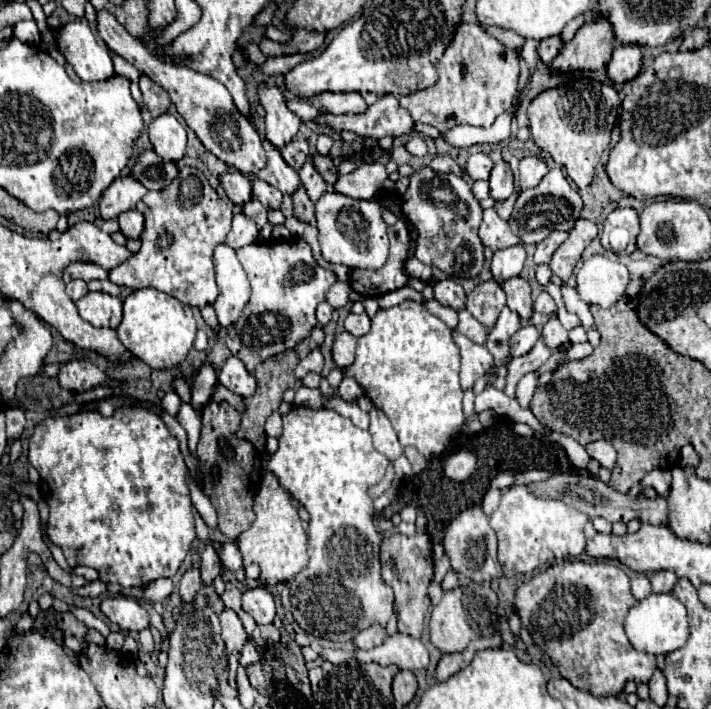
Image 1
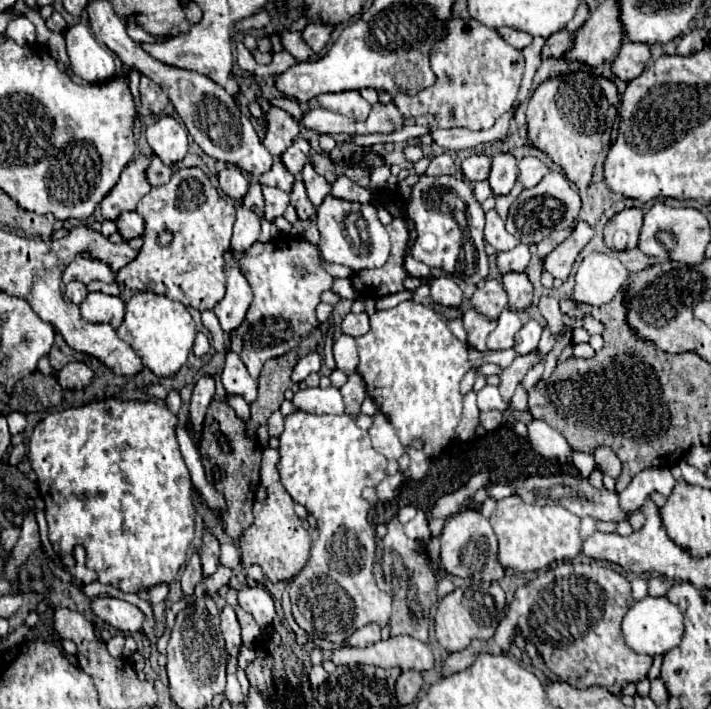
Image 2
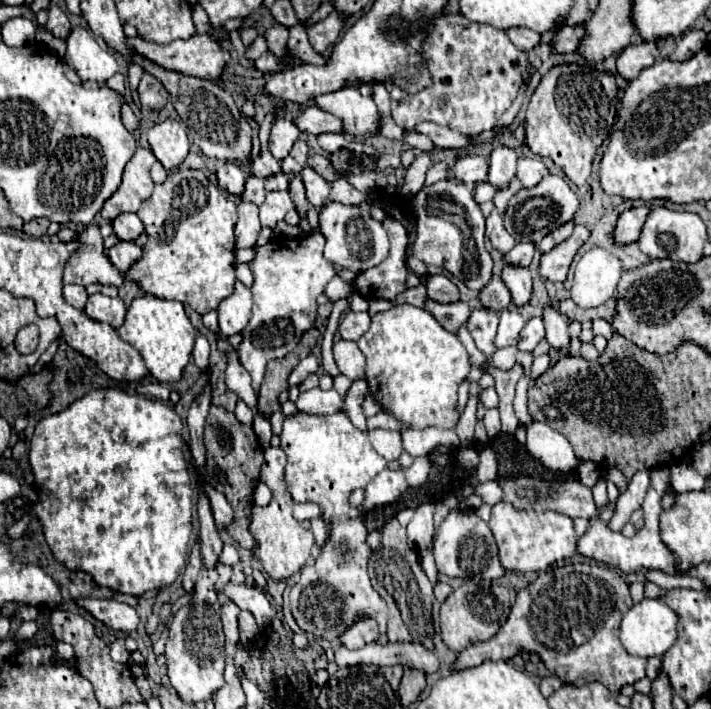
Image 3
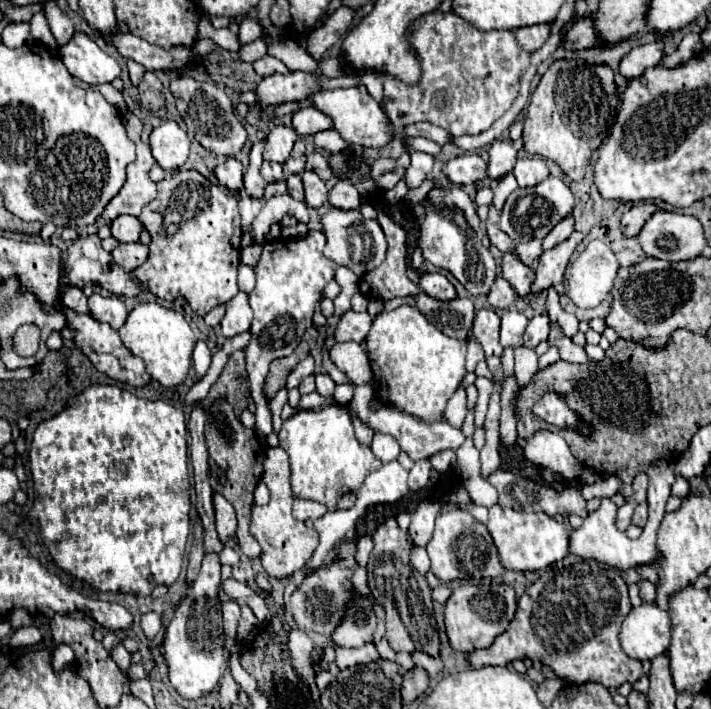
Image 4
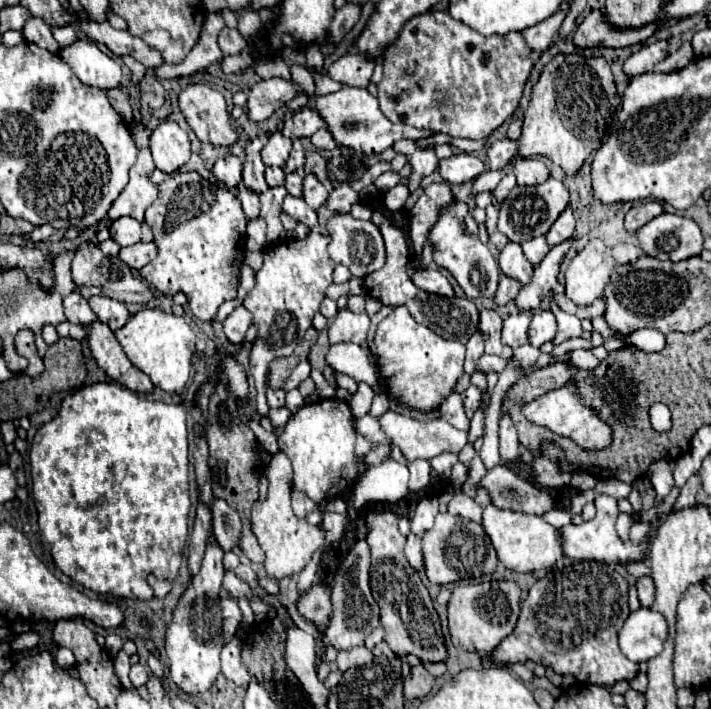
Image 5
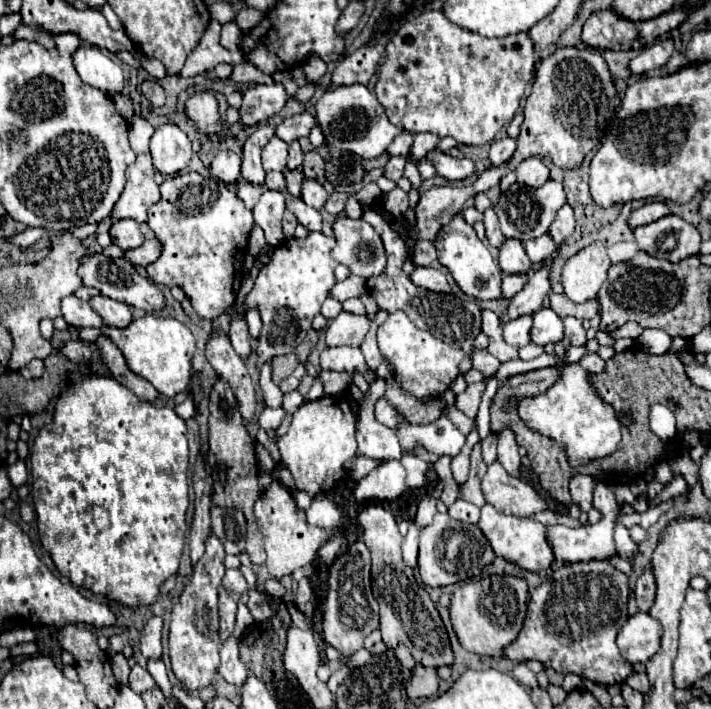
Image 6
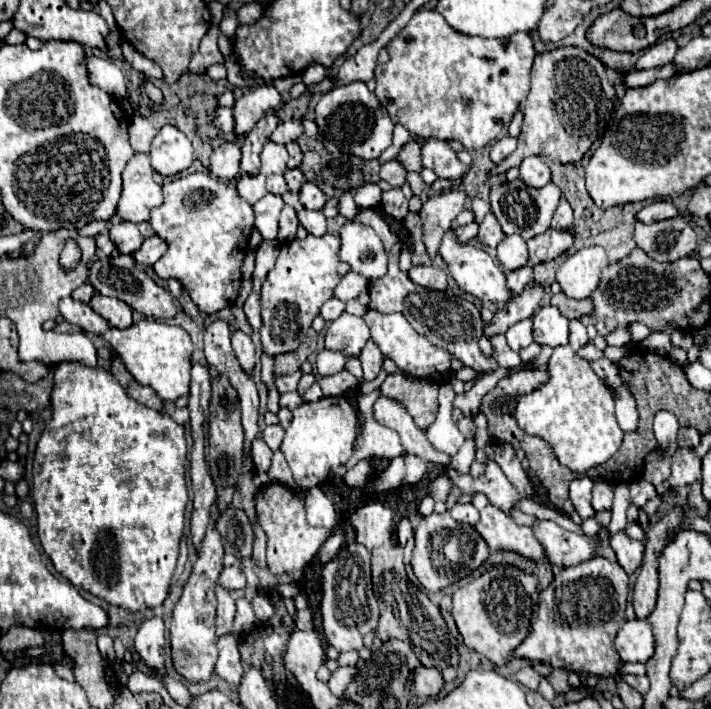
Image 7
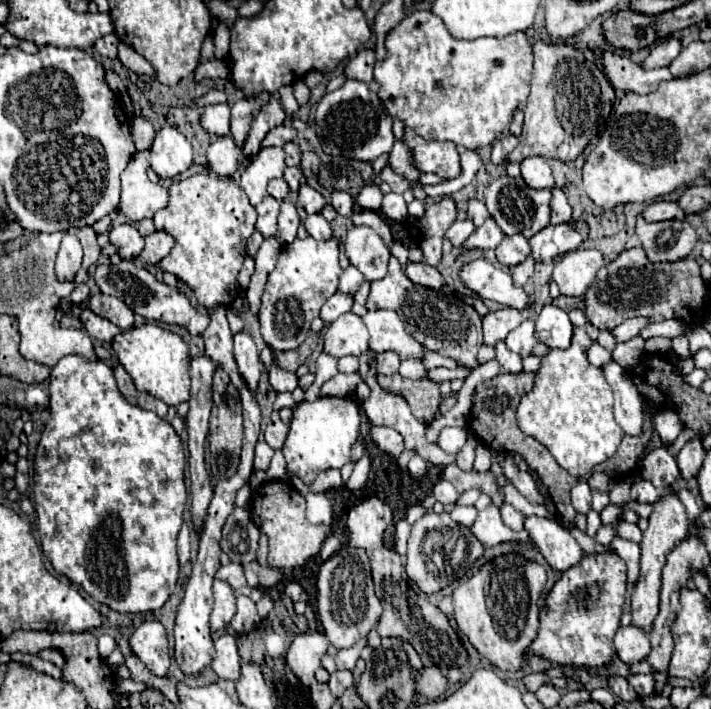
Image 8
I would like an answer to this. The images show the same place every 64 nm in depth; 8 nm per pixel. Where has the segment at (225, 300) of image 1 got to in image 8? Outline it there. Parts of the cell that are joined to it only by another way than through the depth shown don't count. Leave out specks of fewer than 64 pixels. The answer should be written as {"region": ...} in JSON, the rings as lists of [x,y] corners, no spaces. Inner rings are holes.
{"region":[[[238,332],[234,336],[234,358],[238,362],[238,370],[248,386],[250,392],[256,392],[258,382],[260,382],[260,370],[262,370],[262,360],[258,354],[258,348],[252,340],[250,334]]]}

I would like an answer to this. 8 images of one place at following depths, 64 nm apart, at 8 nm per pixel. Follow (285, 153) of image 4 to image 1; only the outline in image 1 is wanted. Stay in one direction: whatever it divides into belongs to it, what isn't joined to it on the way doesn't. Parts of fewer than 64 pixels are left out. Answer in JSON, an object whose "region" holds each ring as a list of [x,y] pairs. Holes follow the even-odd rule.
{"region":[[[260,86],[260,104],[266,110],[266,140],[274,148],[284,148],[296,136],[300,128],[300,118],[286,108],[286,100],[278,86]]]}

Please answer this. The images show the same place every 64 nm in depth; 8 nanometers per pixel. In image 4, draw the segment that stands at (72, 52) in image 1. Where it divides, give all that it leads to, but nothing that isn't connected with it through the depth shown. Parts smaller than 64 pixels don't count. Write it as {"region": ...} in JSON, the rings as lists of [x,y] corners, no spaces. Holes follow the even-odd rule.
{"region":[[[74,34],[74,38],[60,48],[60,56],[68,72],[90,86],[100,86],[120,76],[120,64],[102,52],[86,34]]]}

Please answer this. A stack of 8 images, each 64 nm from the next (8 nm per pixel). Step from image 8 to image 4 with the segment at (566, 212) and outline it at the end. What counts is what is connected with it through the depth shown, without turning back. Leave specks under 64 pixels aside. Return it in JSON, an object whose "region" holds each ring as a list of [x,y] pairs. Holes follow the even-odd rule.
{"region":[[[568,214],[566,218],[562,218],[562,220],[552,228],[552,230],[548,232],[548,236],[542,240],[542,242],[544,242],[544,250],[554,248],[556,244],[564,242],[572,232],[574,232],[574,216]]]}

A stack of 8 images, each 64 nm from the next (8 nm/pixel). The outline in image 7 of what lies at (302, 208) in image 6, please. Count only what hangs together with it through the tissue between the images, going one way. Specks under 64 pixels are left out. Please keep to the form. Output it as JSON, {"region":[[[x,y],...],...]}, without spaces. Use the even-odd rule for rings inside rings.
{"region":[[[302,210],[302,212],[298,212],[298,218],[308,234],[312,234],[312,236],[324,236],[326,234],[326,218],[322,212]]]}

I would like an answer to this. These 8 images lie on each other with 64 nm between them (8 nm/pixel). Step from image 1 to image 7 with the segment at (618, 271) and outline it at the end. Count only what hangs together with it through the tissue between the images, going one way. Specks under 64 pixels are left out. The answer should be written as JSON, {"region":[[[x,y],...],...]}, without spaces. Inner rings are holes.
{"region":[[[590,246],[568,256],[556,270],[556,282],[568,298],[588,298],[598,286],[600,272],[608,266],[604,248]]]}

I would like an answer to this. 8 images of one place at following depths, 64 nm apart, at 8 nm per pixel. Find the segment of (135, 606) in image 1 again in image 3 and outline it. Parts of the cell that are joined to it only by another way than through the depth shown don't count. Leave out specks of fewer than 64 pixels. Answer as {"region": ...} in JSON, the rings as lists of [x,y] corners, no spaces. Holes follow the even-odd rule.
{"region":[[[78,598],[76,604],[86,608],[104,626],[108,626],[112,630],[122,630],[126,634],[136,630],[138,622],[140,622],[136,610],[124,602],[98,600],[98,598]]]}

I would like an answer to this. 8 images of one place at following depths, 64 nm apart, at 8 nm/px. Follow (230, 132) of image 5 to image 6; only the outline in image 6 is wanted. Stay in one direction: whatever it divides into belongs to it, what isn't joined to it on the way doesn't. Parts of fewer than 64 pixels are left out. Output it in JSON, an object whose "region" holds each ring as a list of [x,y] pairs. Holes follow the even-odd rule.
{"region":[[[204,92],[204,94],[196,94],[186,102],[186,112],[188,116],[198,124],[198,128],[204,134],[212,134],[218,132],[222,120],[218,114],[218,102],[212,94]]]}

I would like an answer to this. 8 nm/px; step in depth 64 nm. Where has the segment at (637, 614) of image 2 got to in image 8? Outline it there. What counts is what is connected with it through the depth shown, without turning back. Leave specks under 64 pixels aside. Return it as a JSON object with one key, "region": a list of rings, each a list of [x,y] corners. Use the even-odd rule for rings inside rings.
{"region":[[[618,628],[614,636],[614,648],[624,664],[636,664],[650,654],[650,640],[640,628]]]}

